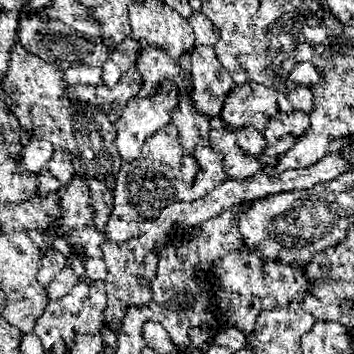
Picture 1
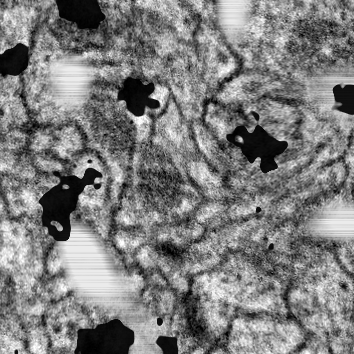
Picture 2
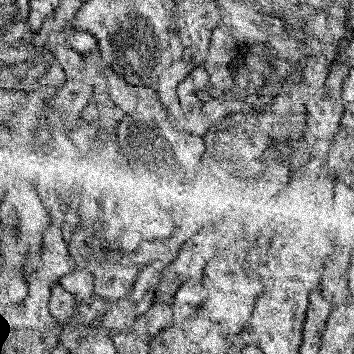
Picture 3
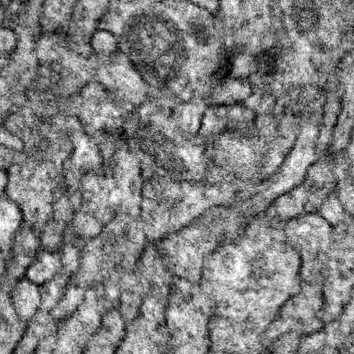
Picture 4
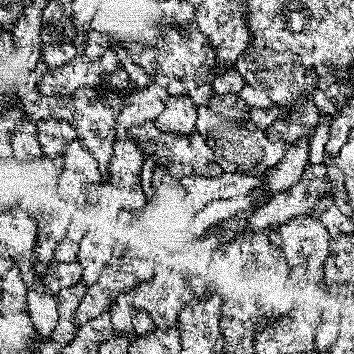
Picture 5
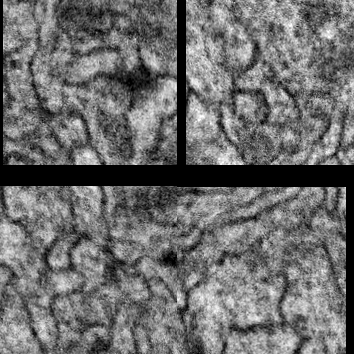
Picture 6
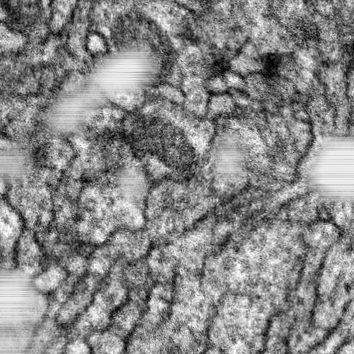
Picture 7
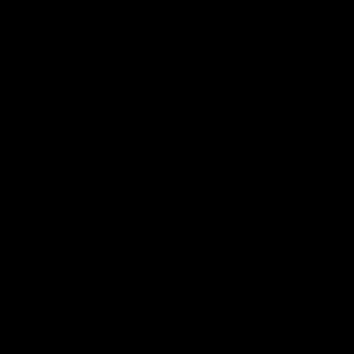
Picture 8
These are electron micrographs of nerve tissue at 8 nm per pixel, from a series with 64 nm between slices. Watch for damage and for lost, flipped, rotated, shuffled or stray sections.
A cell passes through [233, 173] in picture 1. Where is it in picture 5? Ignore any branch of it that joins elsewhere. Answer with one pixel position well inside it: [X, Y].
[183, 157]

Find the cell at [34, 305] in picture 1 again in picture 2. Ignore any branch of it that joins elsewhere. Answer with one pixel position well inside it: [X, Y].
[14, 248]

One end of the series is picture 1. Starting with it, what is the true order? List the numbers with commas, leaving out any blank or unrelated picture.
1, 2, 6, 5, 4, 7, 3

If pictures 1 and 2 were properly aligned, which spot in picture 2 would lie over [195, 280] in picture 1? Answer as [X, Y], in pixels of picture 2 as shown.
[175, 292]

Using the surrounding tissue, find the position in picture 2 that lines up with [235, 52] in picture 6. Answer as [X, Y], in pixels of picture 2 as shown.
[215, 65]

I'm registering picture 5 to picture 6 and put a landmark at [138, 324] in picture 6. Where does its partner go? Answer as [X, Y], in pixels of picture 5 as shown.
[140, 317]

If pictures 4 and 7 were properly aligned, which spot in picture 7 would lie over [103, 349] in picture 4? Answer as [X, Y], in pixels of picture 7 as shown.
[113, 345]

